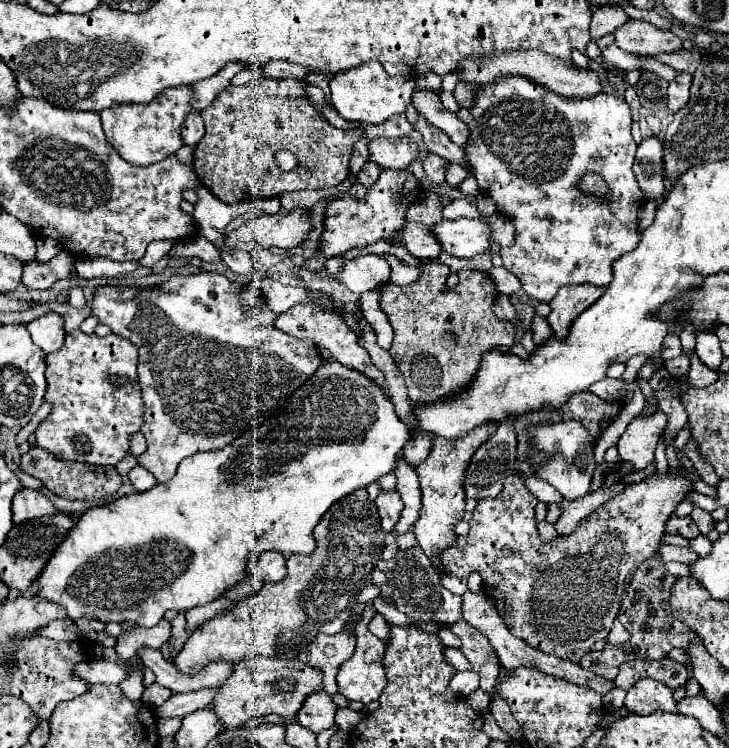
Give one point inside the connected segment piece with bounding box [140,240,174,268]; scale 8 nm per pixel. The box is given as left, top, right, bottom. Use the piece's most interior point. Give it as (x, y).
(159, 249)

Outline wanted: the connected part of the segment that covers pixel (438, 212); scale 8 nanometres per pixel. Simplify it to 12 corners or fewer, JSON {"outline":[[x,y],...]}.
{"outline":[[435,193],[423,196],[406,213],[406,223],[433,226],[442,220]]}

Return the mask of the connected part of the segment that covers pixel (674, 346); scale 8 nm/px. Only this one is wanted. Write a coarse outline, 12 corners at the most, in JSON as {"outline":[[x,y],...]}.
{"outline":[[668,334],[662,344],[662,356],[666,360],[682,354],[680,338]]}

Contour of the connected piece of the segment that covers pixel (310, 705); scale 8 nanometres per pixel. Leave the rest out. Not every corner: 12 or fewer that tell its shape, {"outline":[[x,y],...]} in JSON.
{"outline":[[314,692],[296,714],[312,732],[334,726],[336,704]]}

